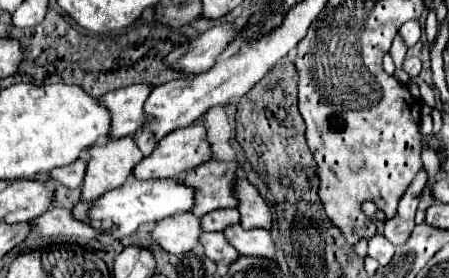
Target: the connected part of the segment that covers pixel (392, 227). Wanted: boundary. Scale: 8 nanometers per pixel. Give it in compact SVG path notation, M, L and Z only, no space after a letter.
M423 168L419 172L419 176L413 178L411 182L411 188L401 196L401 202L399 202L399 212L395 218L391 218L387 224L385 224L385 238L399 246L401 242L407 240L407 234L411 234L411 228L415 226L413 218L415 218L415 210L417 210L417 202L419 202L419 194L423 190L423 186L427 184L427 170Z

